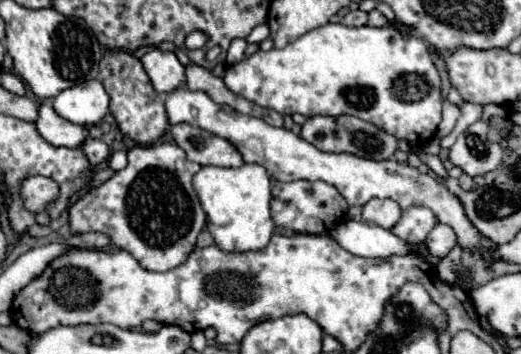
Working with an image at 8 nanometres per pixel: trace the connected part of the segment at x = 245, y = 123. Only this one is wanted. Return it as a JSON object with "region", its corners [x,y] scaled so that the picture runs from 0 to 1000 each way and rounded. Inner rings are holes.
{"region":[[[357,243],[338,249],[319,277],[319,316],[326,350],[361,345],[384,362],[395,362],[399,373],[411,373],[415,384],[438,390],[468,441],[468,458],[488,458],[511,475],[522,508],[534,514],[560,514],[560,508],[618,508],[641,531],[664,559],[672,582],[695,582],[710,559],[752,559],[768,576],[772,593],[791,582],[818,582],[833,599],[837,621],[845,633],[860,633],[875,655],[879,695],[891,712],[944,712],[952,706],[952,689],[929,672],[902,616],[891,605],[887,571],[829,492],[810,492],[802,475],[791,475],[783,458],[764,458],[756,446],[741,452],[710,452],[691,446],[679,435],[637,435],[618,429],[595,401],[587,401],[580,384],[564,379],[549,362],[530,362],[511,350],[503,333],[468,328],[441,299],[415,294],[395,271],[395,260],[365,260]]]}

